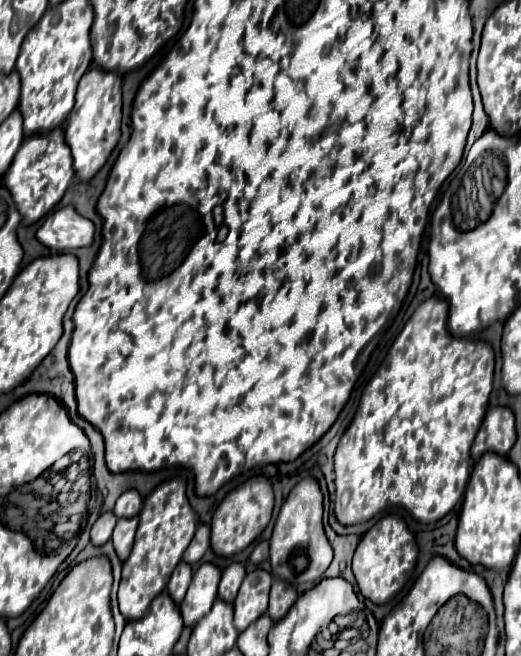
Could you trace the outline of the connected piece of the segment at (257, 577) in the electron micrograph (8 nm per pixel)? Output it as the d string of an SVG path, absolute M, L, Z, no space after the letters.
M255 569L247 573L241 591L235 599L235 627L237 631L243 631L249 623L259 619L267 611L269 601L269 589L271 589L273 577L265 569Z

